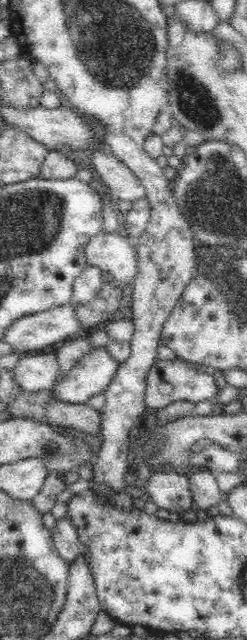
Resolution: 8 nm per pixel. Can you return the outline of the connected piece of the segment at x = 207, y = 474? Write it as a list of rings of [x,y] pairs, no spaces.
[[[194,468],[186,476],[193,502],[201,509],[204,510],[222,501],[223,492],[218,487],[217,479],[209,468]]]

